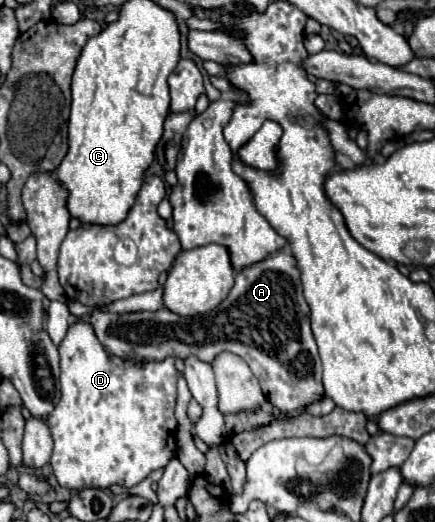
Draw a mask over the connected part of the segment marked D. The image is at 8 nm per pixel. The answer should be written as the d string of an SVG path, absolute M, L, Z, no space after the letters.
M77 320L75 324L69 326L67 336L59 344L59 356L61 356L61 400L49 414L49 430L55 442L51 466L57 476L57 482L67 490L107 488L111 484L135 486L153 470L165 468L177 452L175 360L167 358L163 362L135 364L111 358L99 344L91 324L87 324L85 320Z

